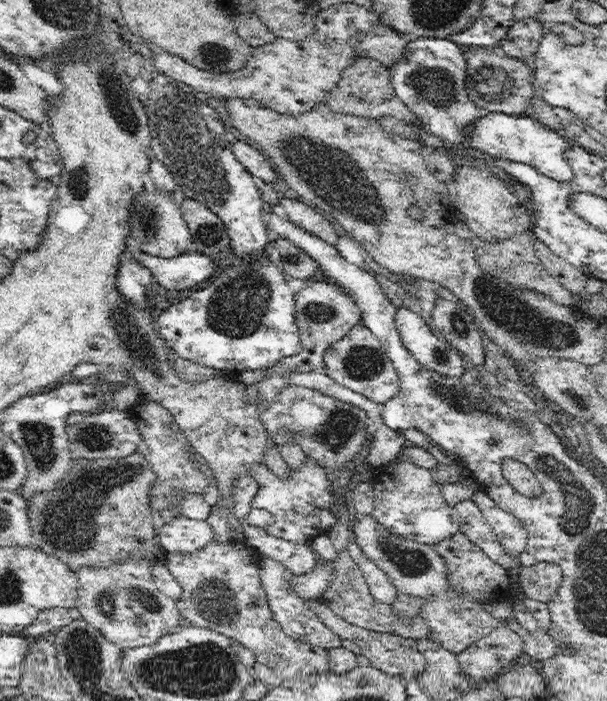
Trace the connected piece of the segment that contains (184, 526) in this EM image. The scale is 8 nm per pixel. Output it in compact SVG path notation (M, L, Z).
M184 516L166 521L158 528L157 535L158 544L168 555L195 553L212 540L212 531L206 521Z

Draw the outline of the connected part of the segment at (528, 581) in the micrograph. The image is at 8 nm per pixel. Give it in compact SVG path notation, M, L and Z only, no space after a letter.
M540 561L529 567L521 567L519 590L529 599L548 604L563 585L563 570L555 562Z

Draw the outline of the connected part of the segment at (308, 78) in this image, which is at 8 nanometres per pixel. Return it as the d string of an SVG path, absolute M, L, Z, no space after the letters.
M355 3L328 6L316 14L313 31L306 38L294 41L294 44L290 44L290 40L287 40L287 44L274 40L272 44L257 46L242 68L215 72L194 66L181 56L169 52L156 56L156 66L166 74L166 78L178 78L181 85L193 91L205 91L219 98L232 97L235 100L253 98L276 109L276 112L298 115L314 105L324 104L344 69L350 68L360 58L359 46L364 43L366 36L382 27L398 35L403 34L382 20L372 8Z

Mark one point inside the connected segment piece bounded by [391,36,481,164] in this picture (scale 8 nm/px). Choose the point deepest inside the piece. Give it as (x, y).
(429, 78)

